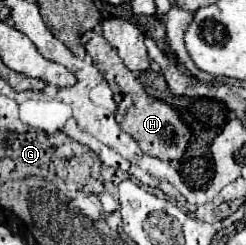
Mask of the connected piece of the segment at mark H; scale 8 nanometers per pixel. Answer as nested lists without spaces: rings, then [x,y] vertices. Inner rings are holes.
[[[95,30],[85,32],[81,40],[87,48],[87,54],[95,60],[95,66],[103,68],[105,80],[111,84],[117,84],[121,90],[121,94],[113,92],[117,106],[119,106],[117,108],[119,126],[139,142],[139,146],[145,154],[155,156],[159,160],[181,160],[185,150],[189,148],[191,130],[181,122],[177,112],[169,104],[165,104],[165,102],[161,102],[161,100],[157,100],[145,92],[139,78],[133,76],[133,72],[129,68],[125,68],[123,60],[117,56],[117,50],[99,32],[95,32]]]

